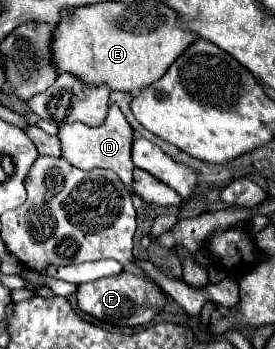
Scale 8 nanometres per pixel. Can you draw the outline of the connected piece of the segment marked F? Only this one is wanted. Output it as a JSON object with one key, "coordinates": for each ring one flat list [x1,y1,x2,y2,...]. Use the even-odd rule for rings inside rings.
{"coordinates":[[121,272,119,276,87,282,77,288,77,306,85,314,91,314,97,320,115,326,145,326,155,318,155,314,161,310,163,304,165,304,165,294,161,290,151,290,147,282,127,272]]}

